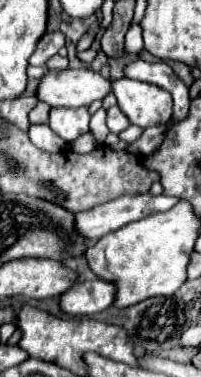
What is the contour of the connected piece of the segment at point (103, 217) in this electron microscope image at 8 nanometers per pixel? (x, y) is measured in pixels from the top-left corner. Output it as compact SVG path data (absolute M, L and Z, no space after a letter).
M148 192L136 196L120 196L92 210L76 212L76 228L88 240L100 240L102 236L118 230L134 220L142 220L150 214L172 208L178 198L152 196Z

